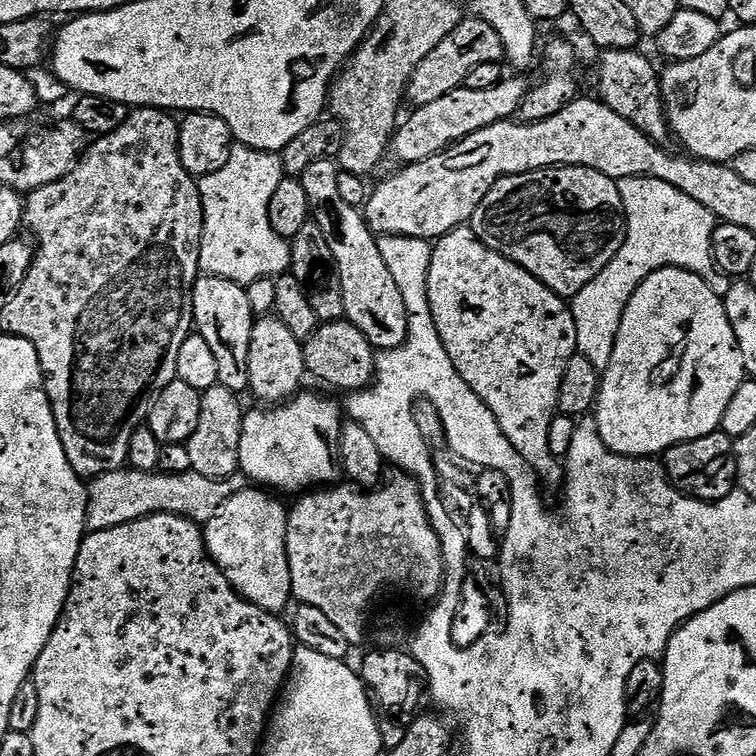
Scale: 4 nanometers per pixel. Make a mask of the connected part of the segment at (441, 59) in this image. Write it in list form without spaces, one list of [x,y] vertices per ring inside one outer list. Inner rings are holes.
[[[479,18],[461,19],[460,24],[454,26],[452,33],[442,38],[442,42],[438,42],[438,46],[434,46],[434,50],[430,50],[430,54],[426,54],[426,58],[422,58],[422,62],[414,70],[412,80],[408,83],[407,103],[421,108],[435,102],[456,88],[464,87],[464,80],[470,74],[470,70],[487,64],[500,64],[503,60],[502,38],[498,38],[498,30],[494,30],[490,22]]]

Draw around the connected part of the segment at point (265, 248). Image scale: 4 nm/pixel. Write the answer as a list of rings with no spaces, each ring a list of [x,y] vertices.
[[[233,147],[230,158],[222,170],[214,170],[214,174],[199,177],[200,197],[204,211],[204,229],[202,230],[202,246],[200,247],[200,270],[203,275],[217,276],[223,280],[232,280],[235,284],[245,286],[256,279],[283,276],[289,271],[292,263],[292,250],[289,241],[274,234],[270,226],[270,194],[278,190],[278,186],[286,178],[284,164],[275,152],[263,152],[257,148]]]

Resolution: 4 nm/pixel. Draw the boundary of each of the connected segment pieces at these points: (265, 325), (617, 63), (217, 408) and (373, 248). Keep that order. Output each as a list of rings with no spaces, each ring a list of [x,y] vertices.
[[[274,314],[259,317],[250,334],[250,358],[248,359],[248,387],[251,395],[265,400],[265,405],[279,406],[301,391],[300,383],[306,380],[304,346],[301,340],[290,334],[286,324]]]
[[[640,50],[605,51],[600,60],[600,92],[598,98],[618,118],[626,118],[634,130],[642,130],[646,138],[655,144],[664,146],[670,140],[668,116],[664,112],[664,95],[660,92],[660,76],[658,68],[651,64]]]
[[[219,386],[206,390],[200,397],[200,417],[198,428],[188,439],[188,457],[193,472],[202,474],[211,480],[226,480],[237,475],[240,467],[238,446],[245,409],[240,409],[241,397],[228,388]]]
[[[331,159],[319,160],[300,177],[302,190],[310,198],[310,216],[322,230],[330,254],[334,254],[336,277],[342,286],[342,302],[346,319],[371,342],[373,349],[397,348],[408,337],[408,311],[406,302],[394,282],[386,262],[382,262],[382,250],[378,250],[378,237],[368,226],[363,211],[348,205],[338,191],[340,169]]]

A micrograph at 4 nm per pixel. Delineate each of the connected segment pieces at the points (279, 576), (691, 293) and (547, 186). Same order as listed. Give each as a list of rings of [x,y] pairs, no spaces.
[[[260,486],[241,487],[214,518],[206,521],[202,531],[208,559],[220,567],[232,589],[254,606],[280,614],[288,600],[293,599],[290,562],[284,541],[288,533],[289,509],[272,496],[275,495]]]
[[[663,268],[650,274],[650,278],[646,278],[646,282],[642,282],[642,286],[638,286],[638,290],[634,290],[634,298],[630,298],[626,310],[620,315],[618,338],[612,341],[610,362],[608,367],[603,369],[600,377],[600,393],[594,409],[598,434],[615,456],[659,457],[676,444],[694,438],[702,438],[706,434],[717,431],[722,422],[722,414],[726,414],[726,406],[730,402],[730,398],[734,398],[734,390],[738,390],[738,386],[745,378],[744,363],[734,338],[734,326],[730,326],[730,318],[726,318],[722,297],[714,294],[714,290],[710,290],[710,286],[702,278],[698,278],[698,274],[687,272],[684,268]]]
[[[581,167],[543,168],[537,172],[520,172],[516,176],[504,176],[501,178],[488,191],[486,198],[482,198],[478,210],[474,210],[470,227],[472,233],[490,250],[494,250],[498,254],[502,254],[510,262],[522,266],[534,278],[541,280],[551,292],[557,292],[559,296],[571,298],[578,294],[578,290],[582,290],[582,286],[586,286],[586,282],[594,282],[594,278],[598,278],[598,274],[602,274],[602,270],[606,270],[606,266],[610,266],[614,254],[618,254],[618,250],[622,250],[622,242],[626,238],[626,230],[628,229],[628,219],[624,216],[624,203],[622,202],[619,183],[606,178],[606,174],[602,174],[598,170]]]

